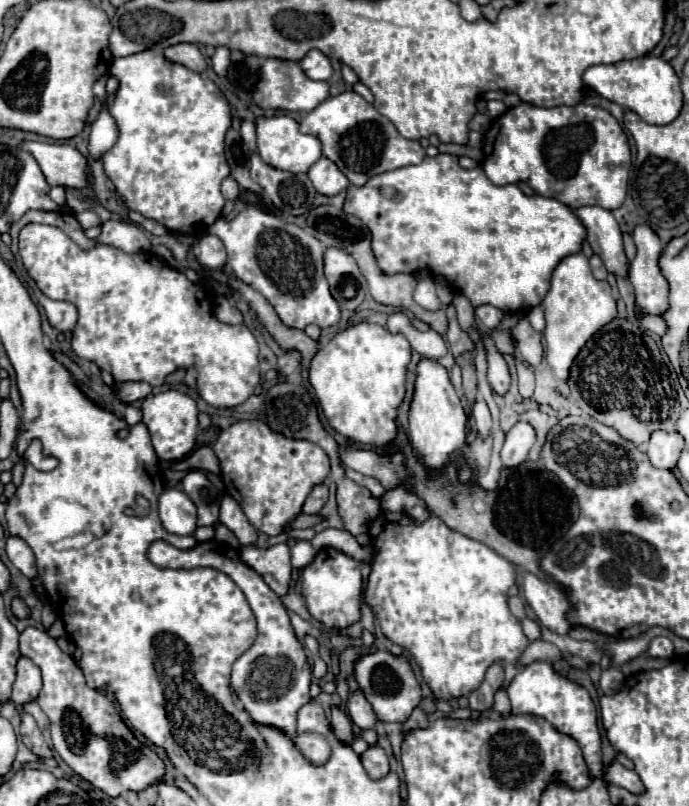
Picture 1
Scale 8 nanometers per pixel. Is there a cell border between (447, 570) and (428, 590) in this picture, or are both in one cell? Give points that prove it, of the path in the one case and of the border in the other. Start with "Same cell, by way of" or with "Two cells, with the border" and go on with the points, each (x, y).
Same cell, by way of (439, 582)

